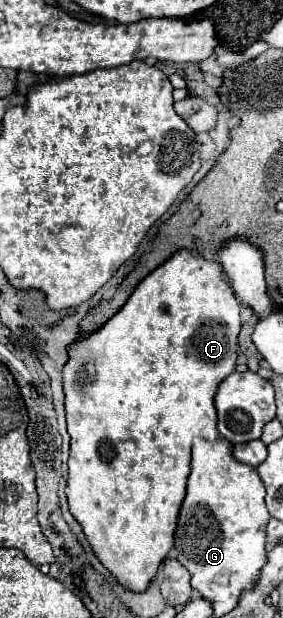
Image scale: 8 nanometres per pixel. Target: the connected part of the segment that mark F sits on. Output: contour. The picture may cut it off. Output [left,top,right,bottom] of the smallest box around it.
[64,249,240,593]

